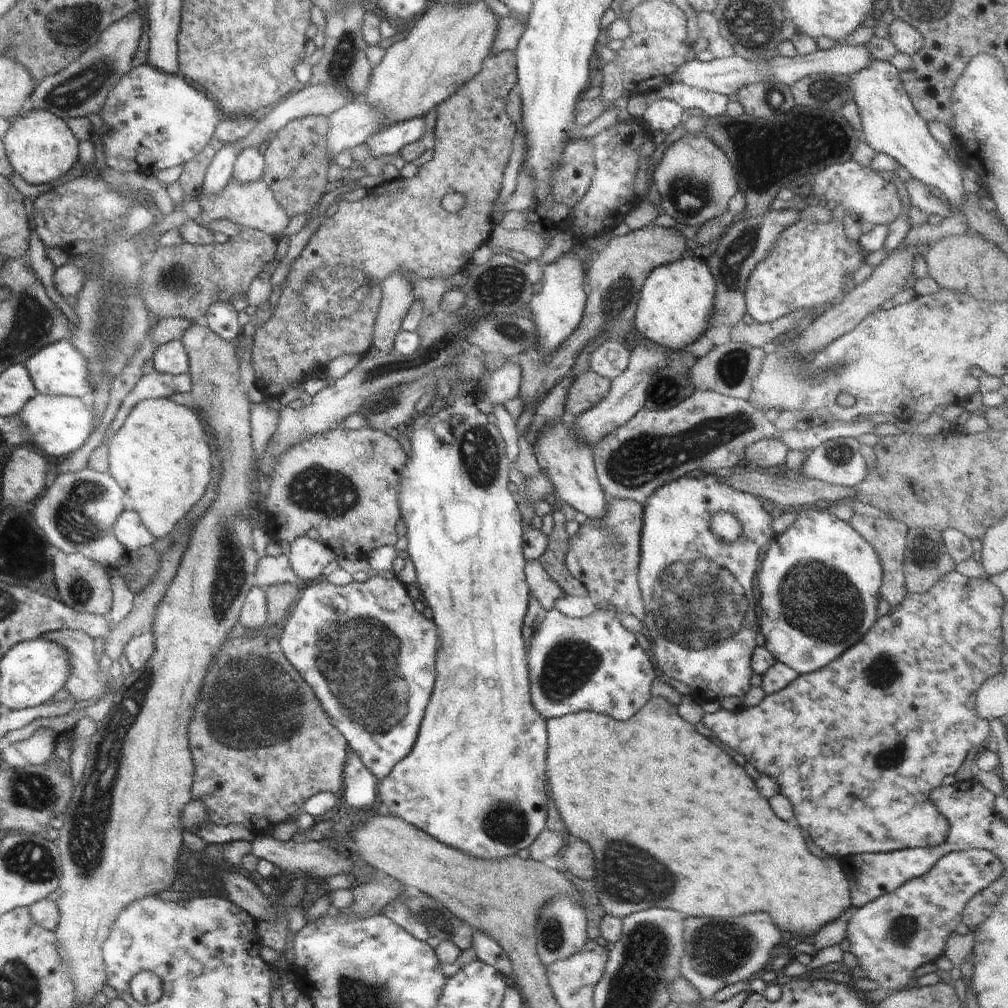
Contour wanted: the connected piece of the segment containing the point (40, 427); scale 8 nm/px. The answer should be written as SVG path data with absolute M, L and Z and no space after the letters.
M38 393L19 413L24 432L30 443L40 448L48 456L62 458L83 446L89 436L99 426L92 402L85 398L72 396L46 395Z

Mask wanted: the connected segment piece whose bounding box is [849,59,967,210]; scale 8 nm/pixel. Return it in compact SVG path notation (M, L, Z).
M875 60L872 66L866 70L858 70L856 74L850 76L850 94L854 98L854 103L860 112L861 130L863 140L876 152L891 156L899 165L902 165L911 174L912 178L928 187L937 188L945 201L952 209L961 210L965 203L967 192L963 186L963 171L966 169L965 160L952 160L944 150L943 146L934 140L928 129L926 121L922 120L918 112L914 109L902 82L900 74L888 61Z

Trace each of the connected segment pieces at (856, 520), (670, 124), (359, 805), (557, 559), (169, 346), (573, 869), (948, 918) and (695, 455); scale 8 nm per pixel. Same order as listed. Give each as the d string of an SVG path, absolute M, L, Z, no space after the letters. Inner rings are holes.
M854 515L850 518L850 526L856 530L867 542L872 546L876 556L881 562L883 569L882 588L880 588L880 596L892 608L902 603L902 600L907 596L906 586L904 586L904 554L906 551L907 542L907 526L895 519L890 518L869 518L866 516Z
M657 99L648 104L642 120L646 122L650 133L663 131L668 134L680 125L684 117L685 110L672 100Z
M350 751L344 764L344 800L349 811L372 809L378 803L377 779L364 766L360 756Z
M561 510L553 513L553 530L548 536L547 548L538 560L546 574L554 580L565 595L587 596L585 588L571 575L566 567L566 554L568 553L569 536L566 533L567 519Z
M180 340L171 341L155 350L154 368L168 375L180 375L189 372L189 357Z
M571 837L569 841L568 848L562 854L562 862L574 876L594 881L596 860L594 852L590 852L590 844L576 840L574 837Z
M985 849L955 851L944 856L920 878L914 878L902 884L897 890L884 894L865 906L855 907L852 918L846 926L846 937L850 954L860 962L866 976L878 982L880 988L896 992L904 989L914 978L914 972L924 964L936 961L945 952L946 942L955 933L961 923L962 910L970 898L988 888L1004 872L1001 858Z
M696 389L692 396L669 410L656 411L643 407L628 424L624 424L622 428L614 430L608 436L604 436L598 444L594 444L594 448L591 450L593 451L597 478L606 497L609 500L632 500L646 505L650 496L654 496L654 492L658 492L658 488L662 488L668 482L686 477L689 472L703 470L705 473L712 474L722 468L741 467L746 448L754 442L770 438L780 440L788 448L788 451L800 450L802 454L808 456L814 448L832 438L860 438L864 434L873 433L874 428L876 426L870 420L863 418L852 422L838 422L838 420L812 422L812 426L804 431L778 430L767 417L766 412L757 408L752 402L724 396L718 392Z

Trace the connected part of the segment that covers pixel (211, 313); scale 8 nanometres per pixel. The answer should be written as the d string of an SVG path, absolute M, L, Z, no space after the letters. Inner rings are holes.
M216 302L208 308L202 323L224 340L231 342L239 336L242 328L237 314L231 302Z

